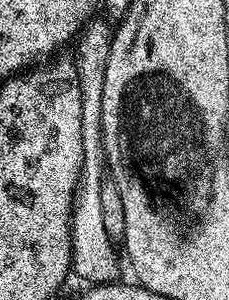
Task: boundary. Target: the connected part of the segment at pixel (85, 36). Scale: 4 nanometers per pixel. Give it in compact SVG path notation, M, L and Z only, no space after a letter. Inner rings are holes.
M95 16L82 28L76 39L78 54L78 79L82 93L82 176L74 199L70 219L72 236L72 270L86 284L109 284L119 277L118 254L114 251L115 239L104 232L104 220L100 213L100 188L104 181L104 155L100 149L102 140L102 93L104 92L104 68L108 68L108 52L112 52L112 26L105 17Z

